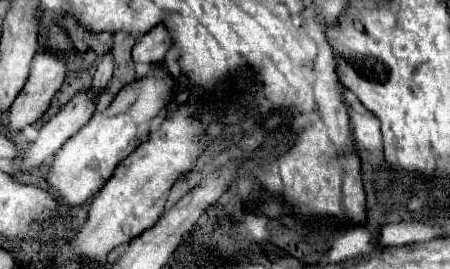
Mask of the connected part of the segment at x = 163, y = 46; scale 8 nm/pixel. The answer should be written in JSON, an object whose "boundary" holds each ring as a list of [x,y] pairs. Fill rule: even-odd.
{"boundary":[[[160,23],[150,33],[144,33],[136,41],[132,49],[132,59],[138,65],[154,65],[154,63],[164,61],[164,55],[168,53],[170,47],[172,47],[172,37],[166,25]]]}

